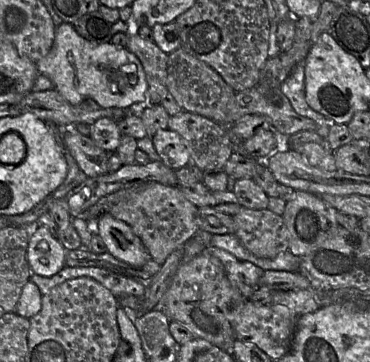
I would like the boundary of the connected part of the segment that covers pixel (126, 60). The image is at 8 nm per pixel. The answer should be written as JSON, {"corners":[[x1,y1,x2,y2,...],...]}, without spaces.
{"corners":[[70,23,56,27,55,38,49,53,36,62,39,74,48,77,54,89,70,104,78,105,86,99,94,100,104,108,129,109,134,104,147,103,148,83,140,60,126,47,109,43,93,44,81,37]]}

